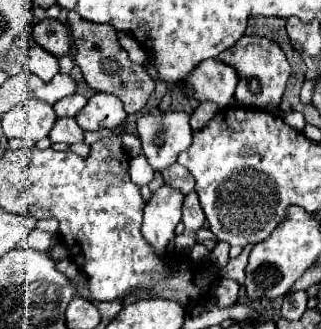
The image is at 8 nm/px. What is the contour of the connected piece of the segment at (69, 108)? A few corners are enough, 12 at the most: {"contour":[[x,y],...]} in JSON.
{"contour":[[79,93],[53,105],[57,117],[75,117],[87,99]]}

